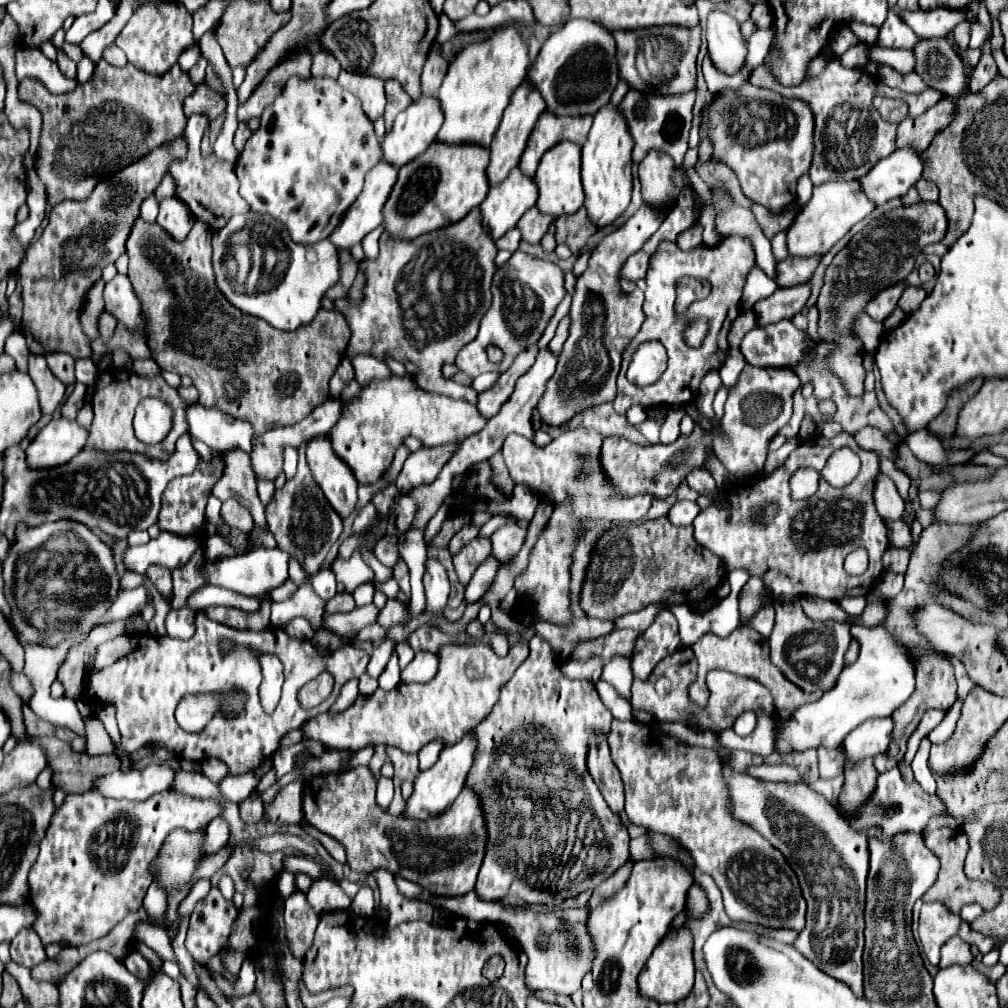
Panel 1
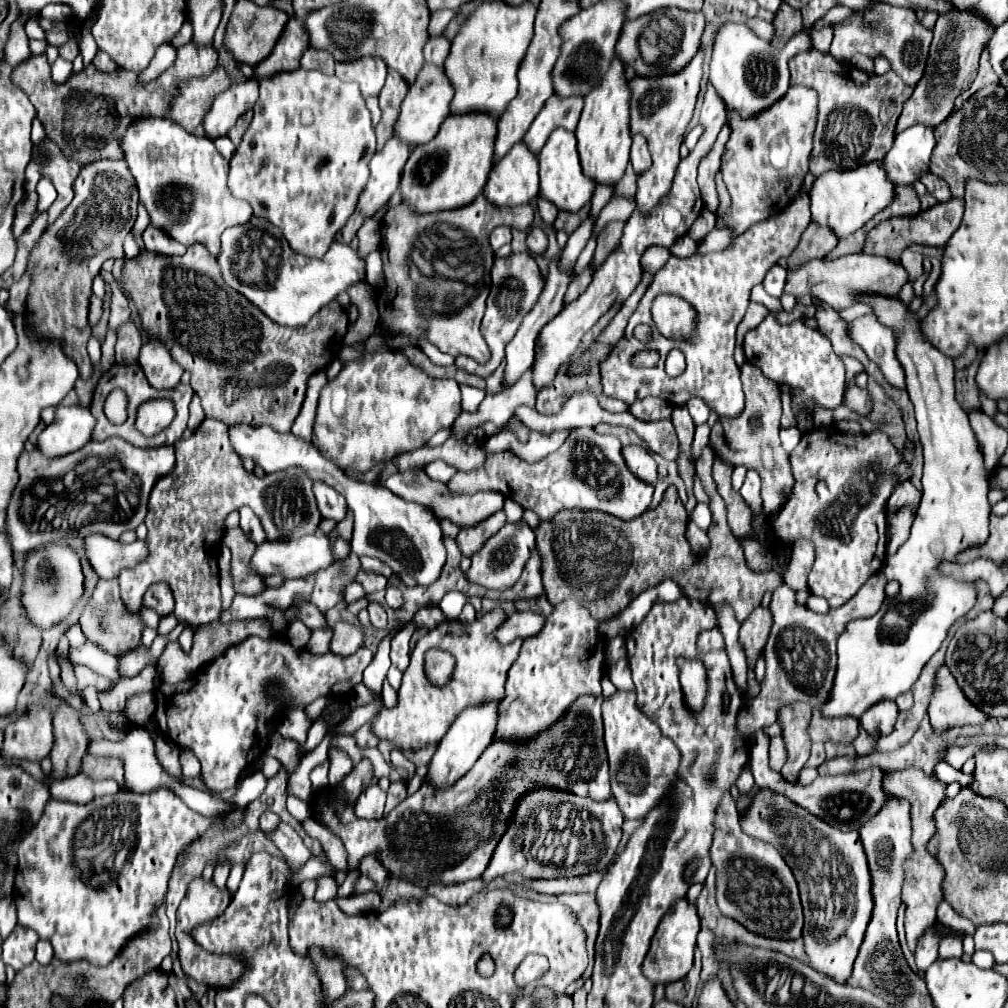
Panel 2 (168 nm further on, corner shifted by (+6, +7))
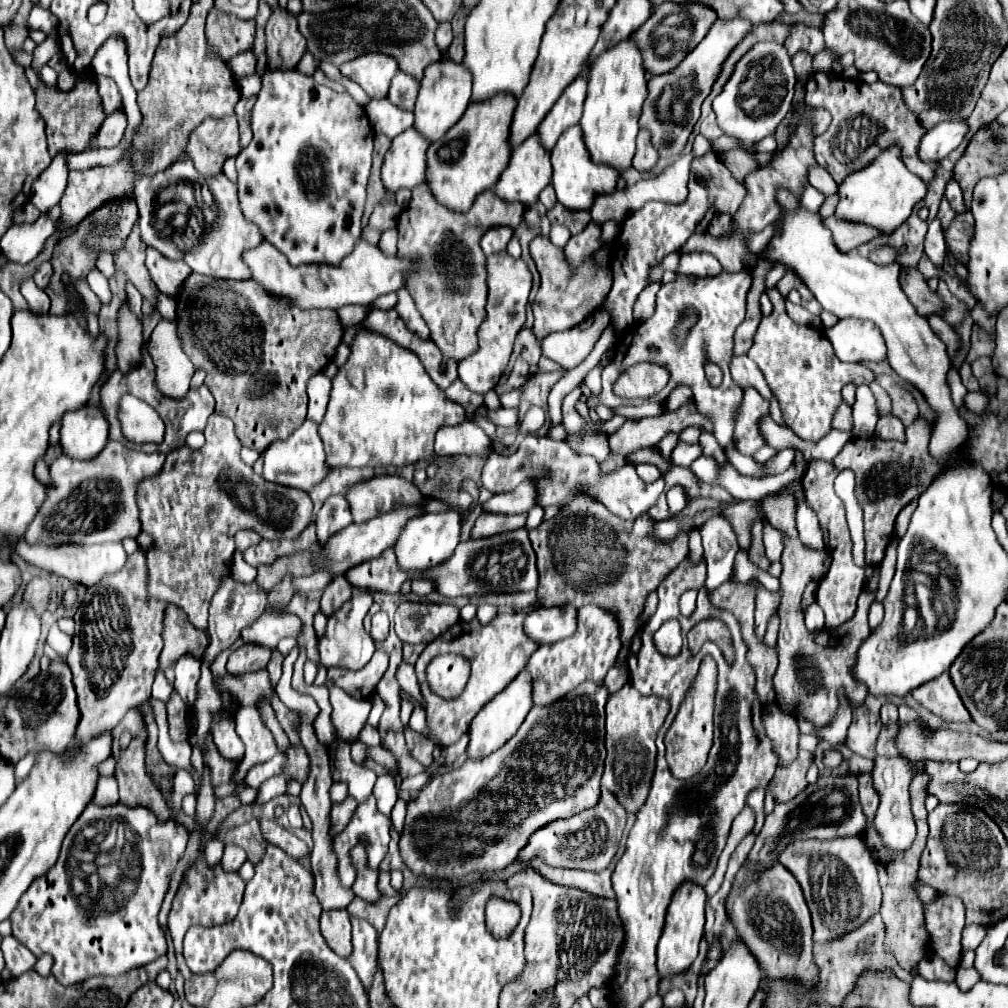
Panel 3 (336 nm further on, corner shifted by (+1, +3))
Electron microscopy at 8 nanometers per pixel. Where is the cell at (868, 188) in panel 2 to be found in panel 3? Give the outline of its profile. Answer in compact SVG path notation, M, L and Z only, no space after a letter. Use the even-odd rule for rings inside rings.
M890 147L878 155L870 167L864 167L862 171L856 171L854 175L848 175L838 185L838 205L836 205L836 217L838 219L850 219L854 223L870 223L870 227L878 227L880 231L894 231L898 225L902 225L908 215L912 213L912 207L926 195L926 183L910 173L906 165L900 161L900 149Z

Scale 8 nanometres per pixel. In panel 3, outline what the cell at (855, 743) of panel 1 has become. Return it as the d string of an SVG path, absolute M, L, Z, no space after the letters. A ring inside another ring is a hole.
M884 703L882 709L880 709L880 717L882 717L884 727L898 723L898 707L894 703Z

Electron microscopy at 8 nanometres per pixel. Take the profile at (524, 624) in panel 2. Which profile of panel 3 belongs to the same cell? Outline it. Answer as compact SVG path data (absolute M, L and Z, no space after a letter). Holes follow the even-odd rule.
M536 607L524 619L524 631L540 645L566 639L576 629L576 607Z

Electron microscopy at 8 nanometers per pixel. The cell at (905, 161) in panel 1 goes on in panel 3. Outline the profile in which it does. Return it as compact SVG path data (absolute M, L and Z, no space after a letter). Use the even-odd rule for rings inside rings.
M942 121L936 127L928 129L918 143L918 159L924 163L944 159L952 149L960 145L968 133L966 121Z

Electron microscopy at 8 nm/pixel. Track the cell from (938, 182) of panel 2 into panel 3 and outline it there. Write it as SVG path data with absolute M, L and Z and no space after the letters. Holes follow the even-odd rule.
M952 179L952 181L948 181L944 197L950 201L950 205L952 205L952 209L954 209L956 213L964 213L964 211L966 211L964 201L962 201L962 191L960 191L960 185L958 185L954 179Z

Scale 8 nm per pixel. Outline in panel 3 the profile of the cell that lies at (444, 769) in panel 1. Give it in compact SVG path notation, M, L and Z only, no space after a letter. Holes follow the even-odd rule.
M522 671L508 687L506 691L498 693L490 703L486 703L478 713L476 717L472 719L470 723L470 731L468 731L468 747L466 747L466 755L468 759L484 759L486 755L498 751L516 731L518 731L518 725L522 725L522 719L528 715L528 711L532 709L532 699L530 699L530 675L526 675L526 671Z

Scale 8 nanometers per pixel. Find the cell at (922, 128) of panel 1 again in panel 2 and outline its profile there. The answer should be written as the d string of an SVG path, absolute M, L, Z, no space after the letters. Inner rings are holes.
M955 9L951 13L939 15L933 27L933 41L925 73L915 85L913 95L903 105L903 113L897 121L897 133L905 131L913 123L929 123L931 127L937 127L951 115L955 99L973 83L979 69L979 57L985 51L985 43L993 31L995 27L991 23L967 9Z

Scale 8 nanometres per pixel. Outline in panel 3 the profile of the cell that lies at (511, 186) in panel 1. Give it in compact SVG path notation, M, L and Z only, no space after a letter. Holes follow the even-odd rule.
M530 135L522 145L512 149L512 157L508 161L508 167L502 171L502 175L500 175L500 179L498 179L496 187L494 187L494 193L500 199L518 201L524 207L530 207L530 205L538 203L538 195L550 183L550 177L552 177L550 153L542 147L538 135Z

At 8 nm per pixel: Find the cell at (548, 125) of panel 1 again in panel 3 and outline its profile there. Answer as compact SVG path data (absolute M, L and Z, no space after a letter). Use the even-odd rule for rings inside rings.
M578 77L566 91L560 95L558 103L550 109L544 121L538 125L538 137L546 151L552 151L558 137L572 125L578 125L582 119L582 105L586 99L586 79Z

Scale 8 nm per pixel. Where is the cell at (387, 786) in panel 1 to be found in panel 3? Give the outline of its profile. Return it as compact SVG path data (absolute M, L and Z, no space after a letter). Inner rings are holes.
M368 797L364 803L360 803L358 809L354 811L354 815L352 815L348 827L342 831L342 835L340 837L334 837L334 853L336 853L336 859L338 859L338 877L340 877L340 883L346 889L352 887L354 877L356 877L356 871L350 865L350 849L360 843L360 837L366 837L368 839L368 847L366 847L366 851L368 851L368 865L372 869L378 869L380 861L388 853L388 843L390 843L390 817L382 815L376 809L376 799L374 797Z

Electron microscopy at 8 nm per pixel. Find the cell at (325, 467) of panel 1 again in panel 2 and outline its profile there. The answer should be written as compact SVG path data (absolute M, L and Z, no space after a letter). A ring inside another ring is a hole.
M315 483L313 493L317 499L317 509L325 519L333 519L335 523L339 523L347 515L345 499L337 495L337 491L333 491L331 487L321 487L321 483Z

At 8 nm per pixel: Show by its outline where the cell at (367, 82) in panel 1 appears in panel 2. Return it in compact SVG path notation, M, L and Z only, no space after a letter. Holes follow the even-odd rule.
M361 57L351 63L337 63L335 75L345 81L355 81L367 99L379 95L387 77L387 63L381 57Z

